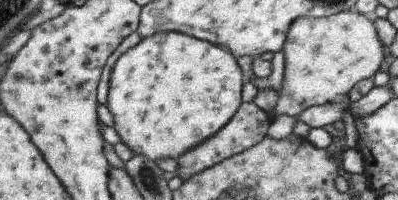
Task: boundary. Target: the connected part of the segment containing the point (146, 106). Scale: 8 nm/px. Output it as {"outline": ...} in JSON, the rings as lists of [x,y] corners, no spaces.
{"outline":[[[177,31],[155,33],[153,37],[149,35],[140,39],[115,61],[105,105],[113,117],[115,133],[135,155],[143,155],[147,161],[153,162],[163,157],[175,159],[187,149],[199,145],[203,139],[211,137],[233,117],[242,103],[240,92],[244,82],[239,65],[225,49],[179,35]]]}

